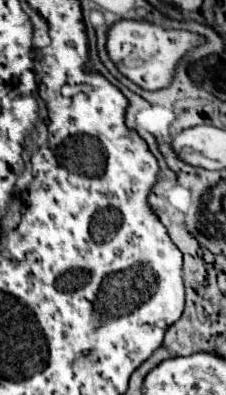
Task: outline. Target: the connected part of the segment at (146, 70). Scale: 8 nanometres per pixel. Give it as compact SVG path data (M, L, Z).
M117 21L107 35L107 51L113 63L135 85L149 91L155 91L173 83L177 65L197 43L205 43L205 37L185 29L163 29L149 21Z

